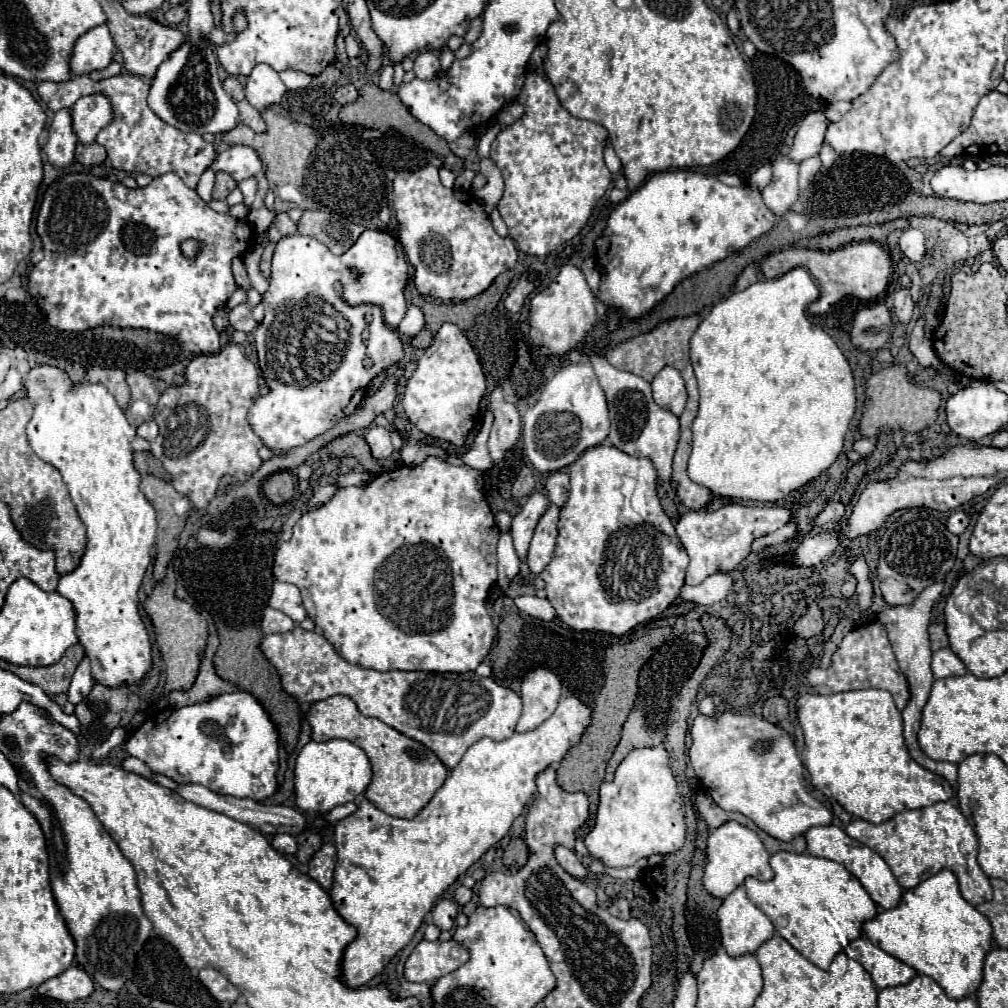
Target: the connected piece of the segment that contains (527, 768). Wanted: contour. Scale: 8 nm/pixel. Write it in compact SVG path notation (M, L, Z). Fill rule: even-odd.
M566 692L560 698L556 712L538 728L522 734L514 732L510 738L500 742L482 738L472 744L460 764L450 770L446 782L436 790L432 800L412 820L394 818L364 798L354 814L336 824L334 846L338 850L338 860L330 898L338 914L358 930L358 936L346 948L342 962L342 978L348 986L360 988L368 984L412 940L438 896L488 848L508 834L512 822L524 812L528 800L536 792L536 776L548 766L558 764L568 750L580 742L584 730L590 726L590 720L592 710L574 692Z

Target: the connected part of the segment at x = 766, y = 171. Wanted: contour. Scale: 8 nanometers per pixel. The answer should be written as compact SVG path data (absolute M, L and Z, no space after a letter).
M766 164L766 166L760 166L760 168L750 176L750 186L756 188L756 190L764 190L764 188L770 184L770 180L772 180L772 170L770 170L770 166Z

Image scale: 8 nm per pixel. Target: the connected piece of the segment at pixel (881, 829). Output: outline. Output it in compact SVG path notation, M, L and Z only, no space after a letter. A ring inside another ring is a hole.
M938 802L920 810L904 810L896 814L892 820L878 826L856 818L846 826L846 834L878 852L890 866L898 884L904 890L916 888L920 882L928 880L938 870L948 868L958 876L960 892L964 900L968 900L972 906L978 906L992 898L992 886L988 884L990 880L976 862L978 856L976 832L962 816L958 806L954 806L952 802Z

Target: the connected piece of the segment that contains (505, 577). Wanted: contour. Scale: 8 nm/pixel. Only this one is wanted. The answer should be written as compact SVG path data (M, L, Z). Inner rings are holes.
M502 532L498 540L498 582L502 588L508 586L508 582L518 576L518 556L512 546L510 532Z

